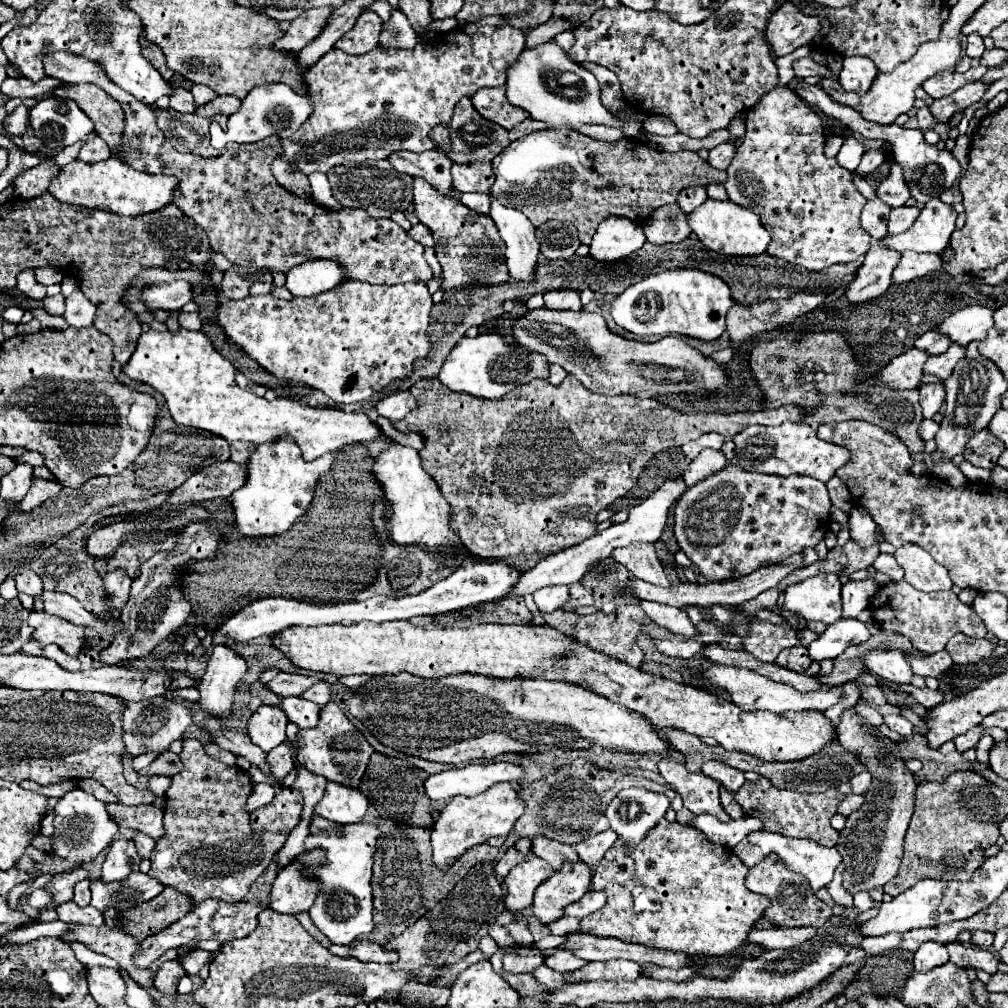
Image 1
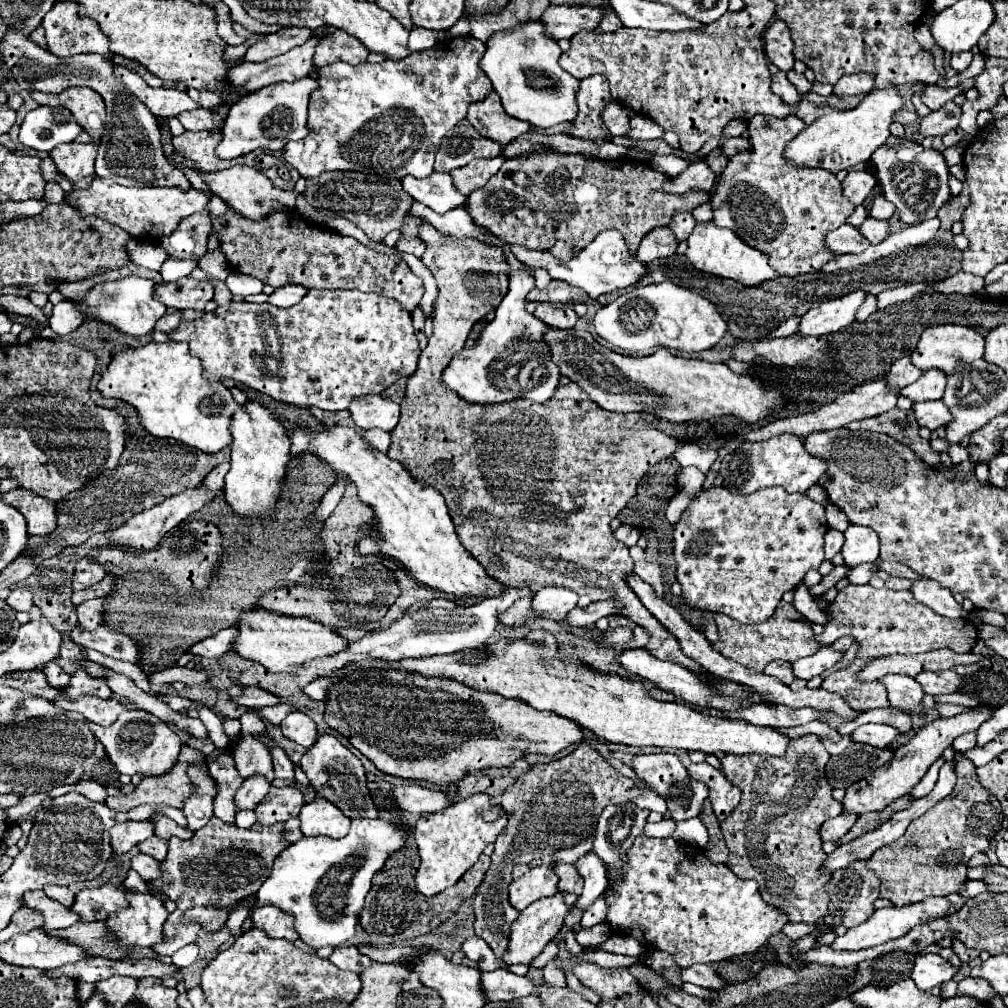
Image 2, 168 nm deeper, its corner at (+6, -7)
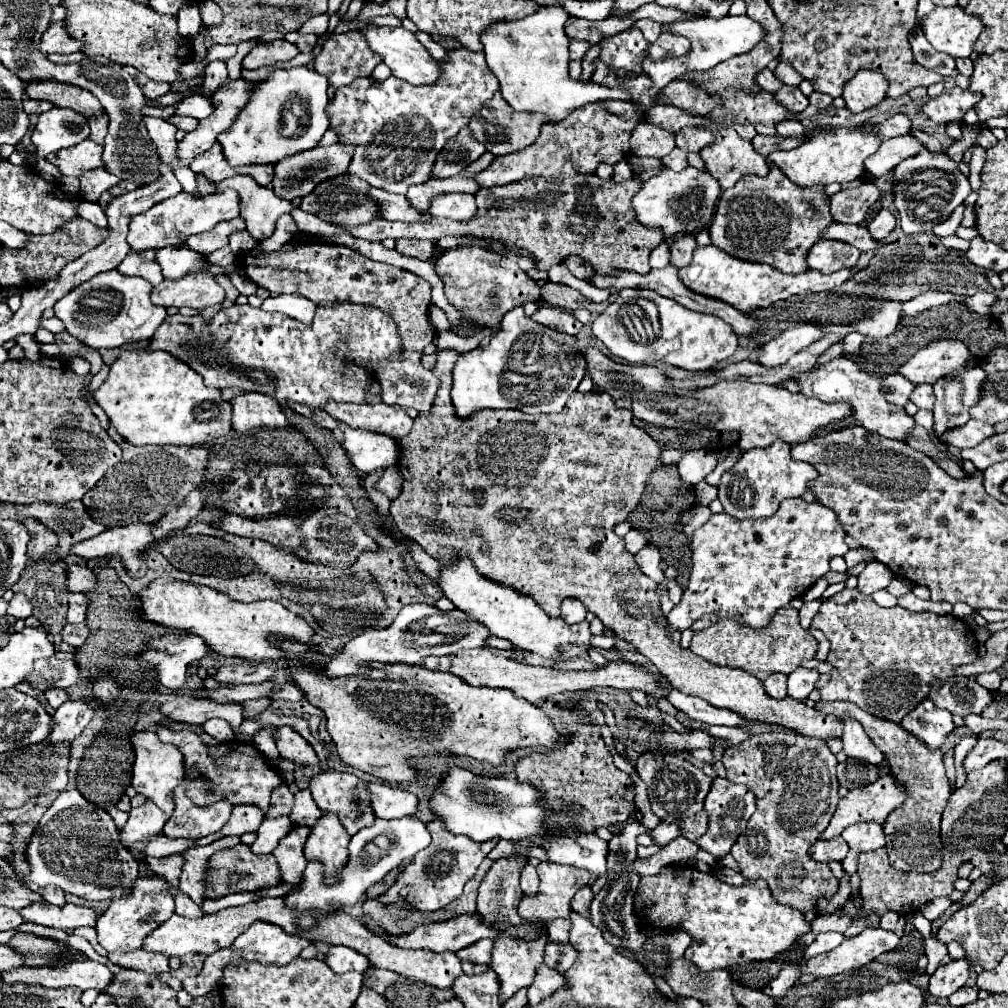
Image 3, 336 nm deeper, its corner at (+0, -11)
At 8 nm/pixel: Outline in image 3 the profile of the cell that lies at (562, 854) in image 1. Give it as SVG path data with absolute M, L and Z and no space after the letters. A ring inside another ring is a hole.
M581 887L581 889L575 893L575 897L573 897L573 901L571 901L571 907L573 907L573 911L577 911L579 915L587 917L587 909L589 909L591 901L593 901L591 889L589 889L589 887Z

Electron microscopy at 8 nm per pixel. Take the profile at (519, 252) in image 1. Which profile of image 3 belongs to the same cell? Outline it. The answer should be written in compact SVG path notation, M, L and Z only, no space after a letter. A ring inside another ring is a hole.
M521 305L511 309L501 319L499 333L493 335L485 349L461 353L459 361L455 363L451 399L457 415L469 417L481 409L521 409L527 413L561 411L585 375L583 361L581 373L569 373L563 369L573 369L577 365L573 361L575 353L577 339L573 335L565 335L535 323L525 315Z

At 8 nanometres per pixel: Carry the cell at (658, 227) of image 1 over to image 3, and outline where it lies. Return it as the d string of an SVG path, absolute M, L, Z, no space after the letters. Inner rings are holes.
M663 241L659 247L655 247L655 249L651 251L651 255L649 255L649 265L651 265L653 269L663 269L663 267L669 265L669 261L671 261L669 243Z

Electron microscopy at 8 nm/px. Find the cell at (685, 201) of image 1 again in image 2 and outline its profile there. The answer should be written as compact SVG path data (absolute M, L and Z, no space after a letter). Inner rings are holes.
M689 211L677 213L677 215L673 217L671 225L669 225L669 229L671 229L673 235L677 237L677 241L685 241L685 239L691 235L693 227L695 227L695 219L693 219L693 215L691 215Z

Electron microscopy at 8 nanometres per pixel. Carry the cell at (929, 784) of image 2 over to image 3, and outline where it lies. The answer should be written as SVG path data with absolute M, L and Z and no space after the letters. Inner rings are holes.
M875 821L851 825L841 835L849 843L849 855L843 859L843 869L849 875L853 875L857 871L857 855L885 847L883 825L875 823Z

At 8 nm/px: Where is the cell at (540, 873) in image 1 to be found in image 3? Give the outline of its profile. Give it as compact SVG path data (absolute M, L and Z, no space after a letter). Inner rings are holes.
M541 863L537 867L537 873L539 873L539 891L535 895L523 895L521 901L519 901L519 915L525 919L525 921L553 921L557 917L569 917L569 911L571 911L571 899L575 895L575 891L587 883L591 883L591 879L595 881L593 875L587 875L587 871L583 869L577 869L577 867L571 867L571 865L557 865L557 863Z

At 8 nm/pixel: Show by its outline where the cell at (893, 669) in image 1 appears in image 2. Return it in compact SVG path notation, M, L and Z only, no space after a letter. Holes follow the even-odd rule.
M885 675L881 679L881 683L887 687L889 693L889 703L891 707L905 711L905 713L915 713L915 715L923 715L923 691L921 685L907 675Z

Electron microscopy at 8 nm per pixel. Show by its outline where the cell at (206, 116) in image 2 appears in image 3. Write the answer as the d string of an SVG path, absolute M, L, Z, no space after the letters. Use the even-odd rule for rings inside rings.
M173 115L173 117L169 117L169 121L177 129L183 129L183 131L193 131L199 125L199 121L195 117L179 117L179 115Z

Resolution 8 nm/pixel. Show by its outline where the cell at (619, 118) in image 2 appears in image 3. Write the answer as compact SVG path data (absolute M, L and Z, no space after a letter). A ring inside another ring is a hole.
M643 121L631 131L629 143L631 143L631 151L639 157L661 159L675 149L675 135Z

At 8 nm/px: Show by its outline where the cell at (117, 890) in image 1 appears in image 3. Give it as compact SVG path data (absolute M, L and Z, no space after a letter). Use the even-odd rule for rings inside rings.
M33 903L31 907L25 907L19 911L25 921L37 923L37 925L47 925L55 929L73 929L73 927L95 927L99 913L91 907L83 905L73 905L67 903L63 907L53 907L53 905L41 905Z

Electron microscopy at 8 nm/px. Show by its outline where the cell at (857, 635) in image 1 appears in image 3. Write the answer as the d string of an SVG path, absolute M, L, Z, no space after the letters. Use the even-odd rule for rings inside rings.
M797 667L791 675L789 675L789 695L803 701L807 699L807 695L813 691L817 679L819 679L819 671L817 669L807 669L807 667Z

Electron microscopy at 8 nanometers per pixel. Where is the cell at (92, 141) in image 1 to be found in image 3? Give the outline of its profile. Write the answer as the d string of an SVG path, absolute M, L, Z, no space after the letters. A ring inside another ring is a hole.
M85 139L79 145L73 145L73 147L67 147L67 149L59 149L55 153L47 155L47 159L53 165L57 165L63 175L81 177L89 169L103 167L101 153L103 153L103 147L101 145Z

